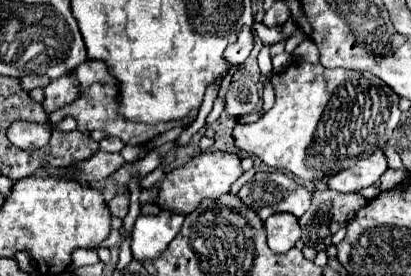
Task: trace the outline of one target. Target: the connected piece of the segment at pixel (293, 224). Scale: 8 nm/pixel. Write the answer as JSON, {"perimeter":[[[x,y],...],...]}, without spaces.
{"perimeter":[[[272,214],[264,222],[266,234],[268,234],[268,246],[276,252],[288,252],[298,240],[300,240],[300,226],[298,218],[290,214]]]}

